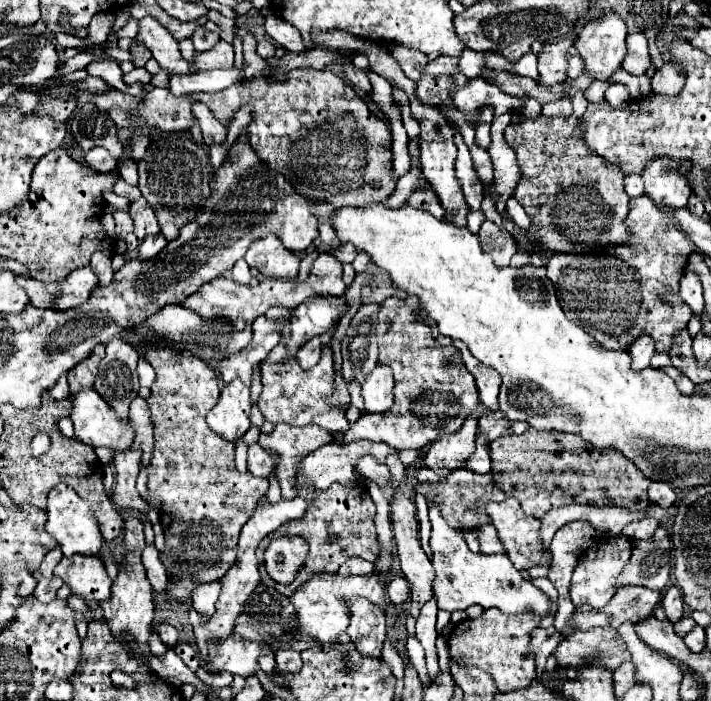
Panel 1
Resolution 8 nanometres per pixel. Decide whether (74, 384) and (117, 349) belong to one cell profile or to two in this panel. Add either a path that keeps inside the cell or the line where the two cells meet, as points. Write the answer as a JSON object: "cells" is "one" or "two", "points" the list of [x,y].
{"cells":"two","points":[[94,388],[94,382],[98,375],[98,366],[100,365],[100,362],[105,358],[106,355],[106,346]]}

